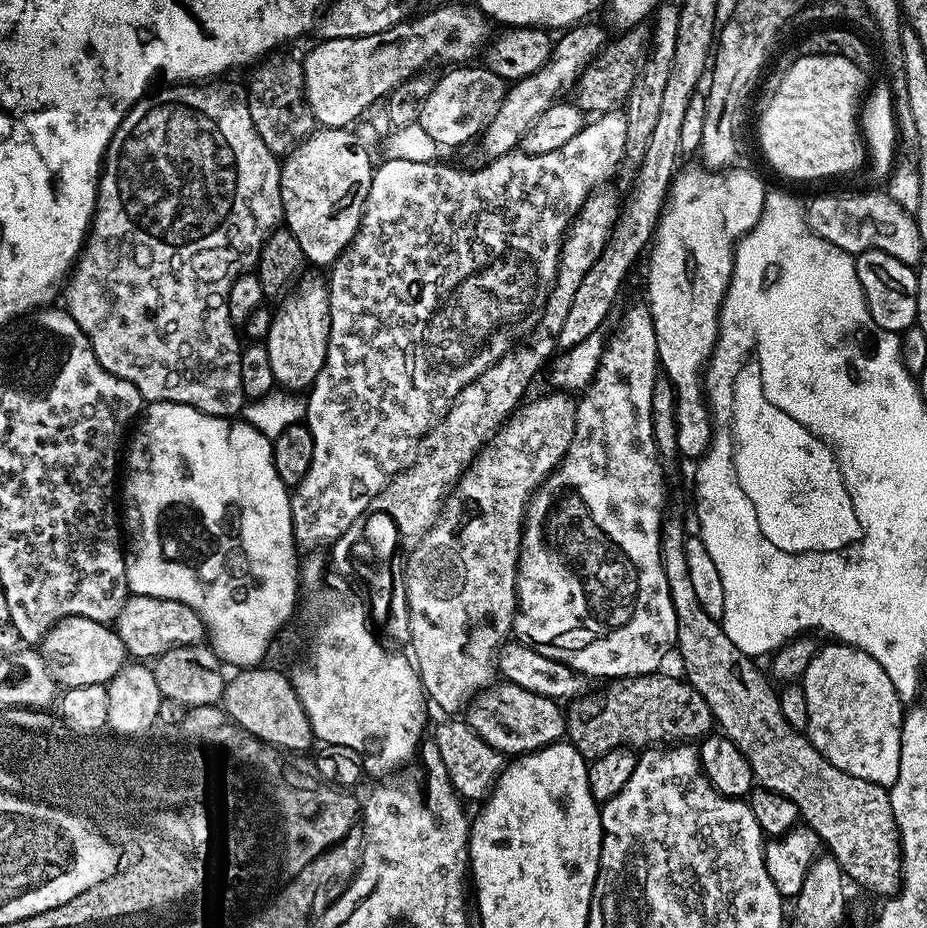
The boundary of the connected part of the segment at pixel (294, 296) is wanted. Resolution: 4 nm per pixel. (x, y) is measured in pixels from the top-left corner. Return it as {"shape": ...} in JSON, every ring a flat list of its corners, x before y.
{"shape":[[308,276,283,297,280,310,276,310,268,331,266,347,270,354,270,370,274,370,276,384,284,390,311,389,318,374,324,369,328,357,330,334,330,302,325,277]]}

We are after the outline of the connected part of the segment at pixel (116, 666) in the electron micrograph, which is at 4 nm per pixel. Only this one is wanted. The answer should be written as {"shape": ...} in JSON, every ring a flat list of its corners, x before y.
{"shape":[[71,616,58,623,42,641,42,655,57,685,64,688,108,685,129,663,130,655,115,627,90,618]]}

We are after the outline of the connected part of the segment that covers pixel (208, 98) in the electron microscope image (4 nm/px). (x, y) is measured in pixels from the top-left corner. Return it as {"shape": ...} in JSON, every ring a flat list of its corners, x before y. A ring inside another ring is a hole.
{"shape":[[212,86,161,87,162,90,157,96,148,94,137,102,112,135,100,174,100,190,96,193,96,215,92,219,84,251,81,252,80,259,76,262,66,284,66,296,68,292,66,311,88,335,94,354,102,367,110,375,133,384,145,401,178,402,194,406,211,416,232,418,244,408,246,397,242,390,240,369,241,337,228,318,228,295,230,286,238,277,255,269,256,262,260,259,261,248,283,221,284,207,280,197,282,164,266,146,266,142,262,142,254,126,254,118,250,118,247,95,243,91,231,92,228,88,208,87]]}

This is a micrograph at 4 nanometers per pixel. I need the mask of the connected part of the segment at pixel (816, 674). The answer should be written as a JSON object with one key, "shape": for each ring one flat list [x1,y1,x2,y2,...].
{"shape":[[839,642,829,645,829,648,821,647,817,651,816,657,810,662,810,666,806,666,802,677,806,710,810,710,806,735,838,770,845,771,854,778,880,784,884,789,891,789,898,778,900,727,904,724,905,714,900,695,896,693,894,682,890,682,890,674,886,674,886,670,882,670,882,666,878,666,878,662,870,658,870,654]]}

